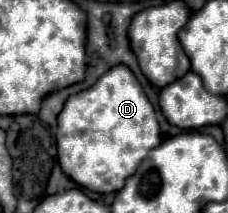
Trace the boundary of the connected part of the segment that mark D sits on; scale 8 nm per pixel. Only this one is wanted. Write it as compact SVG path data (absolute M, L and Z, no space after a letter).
M122 64L110 68L92 88L70 96L58 114L58 164L66 176L92 192L122 190L126 178L158 144L160 128L154 108L132 70Z

